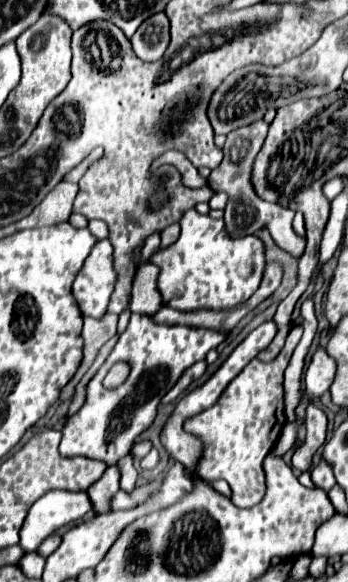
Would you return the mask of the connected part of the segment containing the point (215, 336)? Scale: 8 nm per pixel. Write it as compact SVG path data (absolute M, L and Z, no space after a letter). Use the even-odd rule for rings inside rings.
M132 315L126 331L120 335L112 353L98 369L94 379L86 387L86 401L76 417L70 417L64 425L64 437L60 443L60 453L64 457L86 455L90 459L102 459L108 465L116 465L118 459L128 455L128 447L142 435L156 419L160 399L174 387L184 369L202 361L206 353L218 347L226 339L224 333L194 329L182 325L156 325L144 315ZM116 361L132 363L132 371L122 387L106 389L102 379Z

